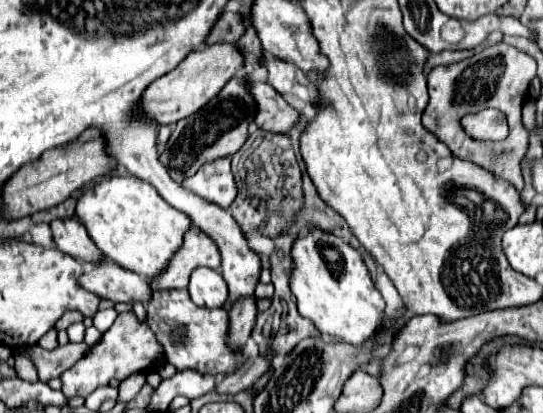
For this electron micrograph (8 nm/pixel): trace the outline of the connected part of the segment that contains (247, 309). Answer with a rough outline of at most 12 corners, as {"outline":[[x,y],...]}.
{"outline":[[255,295],[237,299],[229,311],[233,343],[245,345],[257,317]]}

